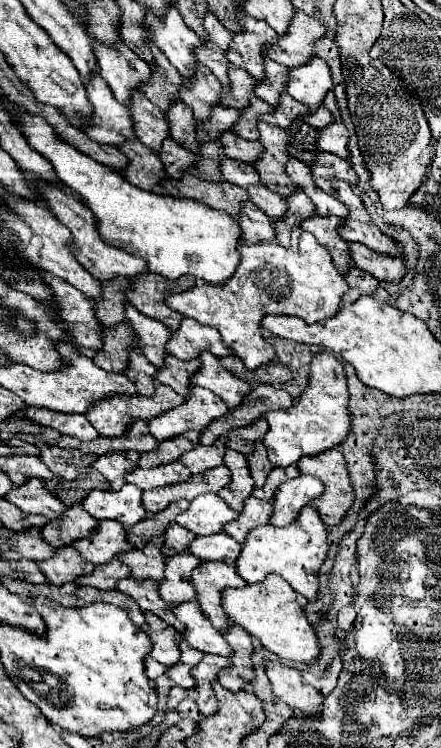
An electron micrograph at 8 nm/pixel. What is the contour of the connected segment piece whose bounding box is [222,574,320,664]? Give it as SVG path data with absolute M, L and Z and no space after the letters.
M270 574L264 582L244 586L244 588L228 588L224 590L224 610L234 624L248 630L254 638L262 642L262 646L276 656L292 662L314 664L320 656L320 642L316 638L314 628L310 626L302 606L298 604L298 594L294 588L280 576Z

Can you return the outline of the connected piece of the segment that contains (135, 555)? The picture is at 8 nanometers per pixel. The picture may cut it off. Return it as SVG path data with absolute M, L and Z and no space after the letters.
M156 536L156 540L150 540L146 548L124 552L118 556L120 562L124 562L132 570L132 578L136 580L164 580L164 554L162 554L164 538Z

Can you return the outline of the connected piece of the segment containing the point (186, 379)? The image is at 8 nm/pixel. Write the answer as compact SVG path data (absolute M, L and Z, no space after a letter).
M166 356L166 366L158 370L156 382L166 384L180 396L190 396L190 376L200 370L200 360L178 360L176 356Z

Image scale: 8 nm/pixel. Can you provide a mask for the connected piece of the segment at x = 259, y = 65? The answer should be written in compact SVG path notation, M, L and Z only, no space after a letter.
M240 12L240 22L248 32L240 32L240 36L232 34L232 48L228 50L228 60L236 68L246 70L252 78L258 82L264 80L264 58L266 48L274 46L278 36L272 32L272 28L244 12Z

